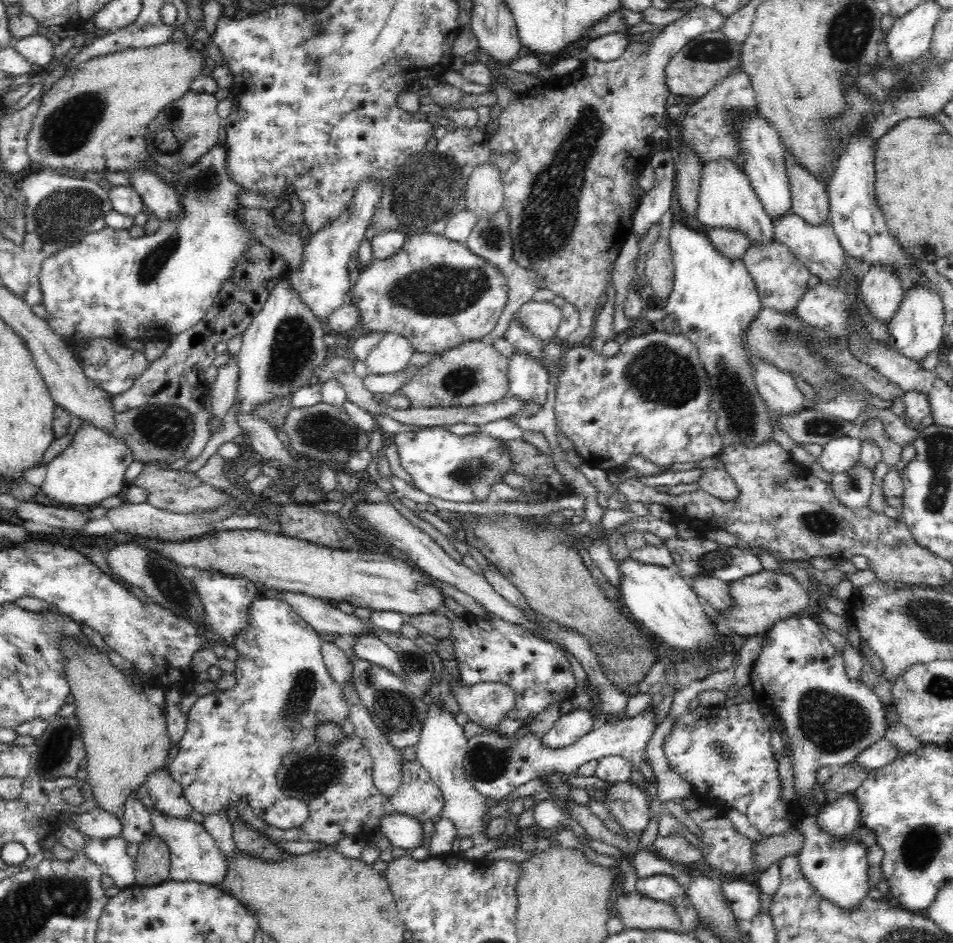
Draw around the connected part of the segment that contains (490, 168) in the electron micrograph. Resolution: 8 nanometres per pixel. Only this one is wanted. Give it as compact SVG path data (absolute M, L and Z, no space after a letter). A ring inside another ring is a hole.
M490 163L476 166L471 172L467 187L465 208L473 210L478 218L491 217L502 210L503 185L501 182L501 174L496 169L496 166L490 165Z

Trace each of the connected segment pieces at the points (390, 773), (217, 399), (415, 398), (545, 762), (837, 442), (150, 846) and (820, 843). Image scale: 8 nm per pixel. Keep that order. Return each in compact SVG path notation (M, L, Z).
M346 685L341 687L344 698L350 707L351 722L355 726L355 731L360 739L364 740L364 747L368 749L370 757L374 760L374 786L380 793L384 796L394 796L398 788L400 788L402 782L402 763L404 763L404 758L402 757L400 750L395 749L388 739L384 738L384 735L380 733L380 729L372 722L370 713L368 709L362 704L359 699L359 694L355 689L354 685Z
M230 357L227 364L223 364L217 370L214 383L213 401L211 404L210 422L216 418L222 420L228 409L236 400L236 382L238 382L237 357Z
M465 341L435 356L401 386L400 392L408 398L410 406L418 402L424 408L452 408L484 406L502 400L509 392L509 358L490 342Z
M651 704L648 710L619 723L603 722L595 729L587 731L574 744L561 749L542 747L540 737L529 730L524 736L515 736L514 739L500 739L492 733L482 733L467 739L463 765L473 787L482 796L492 798L496 804L504 800L509 792L522 786L522 784L526 784L528 780L536 780L540 774L546 774L550 770L562 774L574 773L582 764L605 756L621 756L628 760L632 771L641 772L643 760L646 758L647 742L652 738L654 731L660 724L655 717L656 708L657 705Z
M834 437L823 446L818 458L820 466L832 475L845 473L859 464L862 441L858 437Z
M158 836L147 837L147 840L139 845L138 855L133 859L136 885L153 887L171 880L170 849Z
M804 814L803 818L798 821L798 828L803 834L799 866L806 880L809 880L818 895L834 903L836 907L840 907L840 911L845 913L854 909L859 901L868 896L870 890L866 848L858 842L848 844L848 838L842 840L840 837L833 837L816 824L812 815Z

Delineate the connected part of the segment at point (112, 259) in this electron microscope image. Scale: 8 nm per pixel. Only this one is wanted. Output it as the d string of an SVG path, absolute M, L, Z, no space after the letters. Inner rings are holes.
M217 144L196 164L177 173L176 192L183 212L170 221L161 221L154 234L134 238L127 230L106 226L43 261L38 286L42 295L40 304L47 314L44 321L70 347L76 360L80 346L84 348L92 339L108 339L124 346L130 340L173 339L192 330L204 318L226 276L230 276L234 264L246 254L249 243L254 240L244 221L234 216L238 209L234 196L243 189L233 184L226 175L224 158L226 149Z

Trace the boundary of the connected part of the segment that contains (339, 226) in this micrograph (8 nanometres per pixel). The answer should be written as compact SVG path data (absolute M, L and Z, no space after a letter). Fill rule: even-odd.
M364 180L346 210L322 230L308 236L303 243L300 266L288 273L290 288L301 297L327 331L328 317L344 305L344 296L352 293L354 276L348 272L348 262L365 239L364 232L381 200L382 192L383 188L375 180Z

